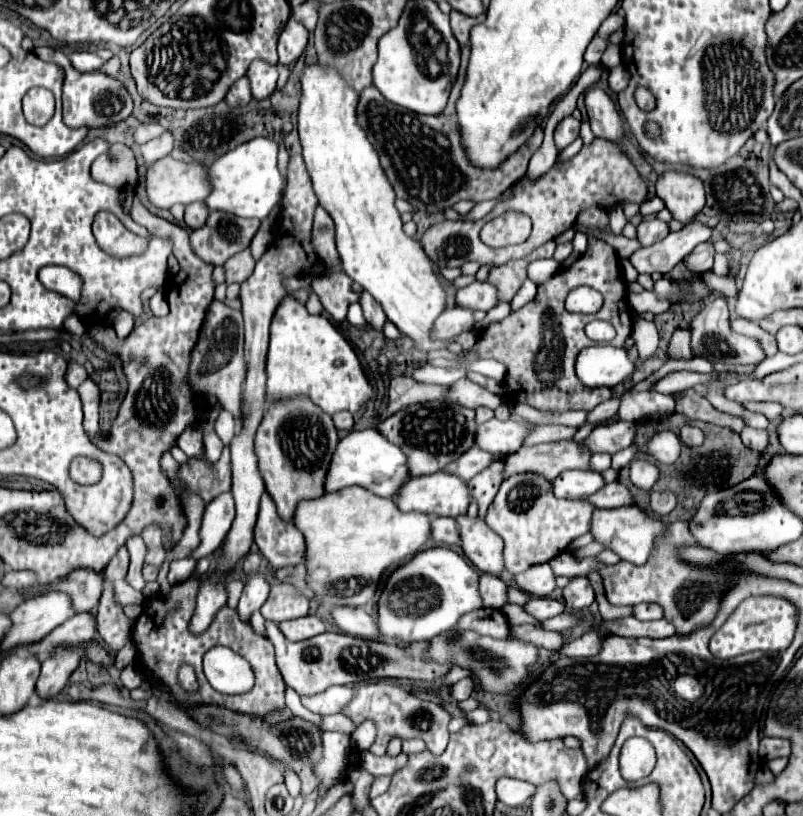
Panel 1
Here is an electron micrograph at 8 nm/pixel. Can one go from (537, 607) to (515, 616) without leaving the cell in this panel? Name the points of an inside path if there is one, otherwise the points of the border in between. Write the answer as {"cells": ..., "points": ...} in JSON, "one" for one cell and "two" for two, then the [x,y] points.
{"cells":"two","points":[[522,607],[522,611],[524,611],[524,613],[533,616],[533,618],[536,618],[538,621]]}

